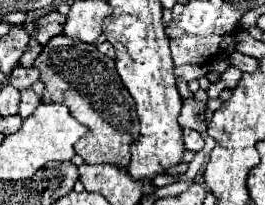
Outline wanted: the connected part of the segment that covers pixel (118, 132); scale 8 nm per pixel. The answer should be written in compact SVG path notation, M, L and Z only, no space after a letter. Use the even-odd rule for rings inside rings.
M61 34L49 40L37 56L35 66L45 84L41 102L65 104L71 116L89 128L89 132L77 142L75 152L87 164L113 164L117 168L127 168L129 146L133 138L137 138L137 110L115 70L115 62L101 54L95 44L85 44Z

